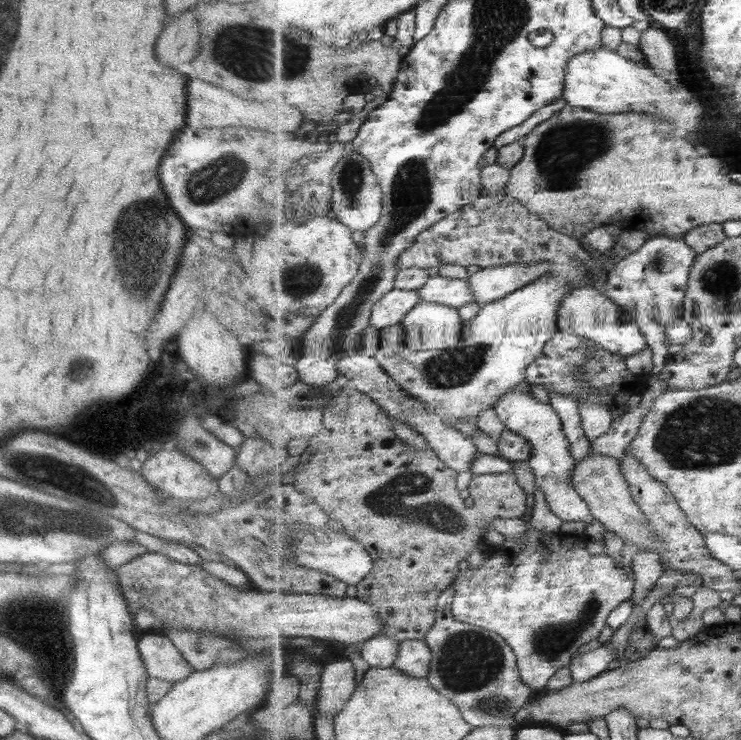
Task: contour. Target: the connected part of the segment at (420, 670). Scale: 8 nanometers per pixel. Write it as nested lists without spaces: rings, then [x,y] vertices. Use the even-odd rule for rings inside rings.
[[[406,640],[400,642],[399,656],[394,667],[401,669],[409,676],[425,678],[431,670],[433,652],[425,641]]]

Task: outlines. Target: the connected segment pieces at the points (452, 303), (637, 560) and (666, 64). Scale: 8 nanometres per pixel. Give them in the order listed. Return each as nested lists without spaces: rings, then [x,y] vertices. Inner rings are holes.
[[[440,274],[431,277],[423,287],[416,290],[421,301],[460,309],[474,301],[468,280],[450,279]]]
[[[635,551],[631,560],[632,570],[636,578],[634,591],[636,595],[632,598],[634,606],[640,606],[645,602],[645,598],[651,594],[651,590],[657,580],[663,576],[664,564],[659,555],[650,551]]]
[[[651,25],[642,32],[639,49],[651,68],[657,75],[673,82],[673,72],[677,70],[677,48],[671,42],[671,38],[659,30],[657,25]]]

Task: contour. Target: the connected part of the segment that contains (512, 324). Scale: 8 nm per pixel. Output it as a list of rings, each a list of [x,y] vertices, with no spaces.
[[[569,266],[561,270],[541,276],[541,278],[525,285],[523,288],[508,294],[501,300],[482,307],[481,312],[474,320],[463,320],[461,330],[461,342],[453,348],[425,349],[417,351],[406,345],[406,330],[403,325],[388,326],[380,329],[379,350],[374,357],[379,364],[389,373],[405,394],[420,400],[430,412],[434,412],[442,418],[442,421],[453,427],[457,420],[477,422],[488,407],[495,407],[499,399],[508,392],[511,392],[521,384],[527,383],[526,370],[532,366],[542,354],[547,343],[559,332],[559,305],[562,298],[575,287],[591,285],[588,278],[588,266]]]

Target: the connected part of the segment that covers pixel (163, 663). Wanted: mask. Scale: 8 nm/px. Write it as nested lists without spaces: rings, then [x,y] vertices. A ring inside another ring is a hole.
[[[147,633],[137,640],[137,649],[149,677],[173,684],[194,671],[174,648],[167,635]]]

